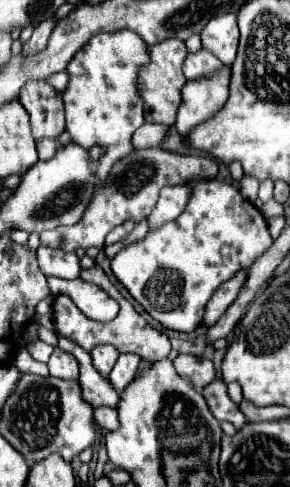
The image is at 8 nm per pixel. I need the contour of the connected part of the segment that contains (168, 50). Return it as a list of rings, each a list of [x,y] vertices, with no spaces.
[[[167,39],[163,43],[151,45],[149,51],[151,51],[151,63],[139,71],[139,87],[141,87],[141,97],[145,101],[145,121],[173,125],[181,103],[181,89],[187,81],[185,75],[181,73],[183,61],[187,57],[187,47],[181,39]]]

